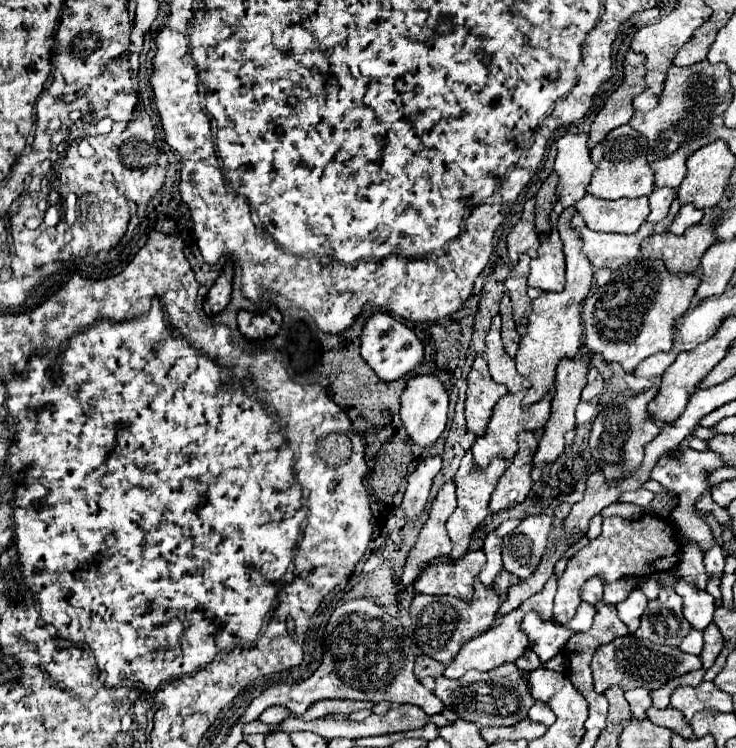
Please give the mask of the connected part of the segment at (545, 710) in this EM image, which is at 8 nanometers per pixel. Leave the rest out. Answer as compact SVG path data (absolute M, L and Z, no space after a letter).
M535 702L535 706L529 710L529 718L531 718L533 722L541 722L541 724L549 726L549 724L553 722L553 712L551 712L551 708L549 708L547 704Z

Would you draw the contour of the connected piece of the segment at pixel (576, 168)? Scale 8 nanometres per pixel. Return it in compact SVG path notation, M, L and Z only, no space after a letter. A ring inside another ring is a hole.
M565 134L557 140L557 158L553 170L559 176L559 198L553 212L561 214L587 194L587 184L595 170L587 148L587 134Z

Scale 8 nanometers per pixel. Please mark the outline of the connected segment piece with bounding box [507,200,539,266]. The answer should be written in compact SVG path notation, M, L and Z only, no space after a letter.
M529 200L523 208L521 220L511 228L511 232L507 236L507 250L509 250L509 258L511 258L513 266L517 264L519 254L527 254L531 258L537 256L539 236L533 228L533 212L535 212L535 202Z

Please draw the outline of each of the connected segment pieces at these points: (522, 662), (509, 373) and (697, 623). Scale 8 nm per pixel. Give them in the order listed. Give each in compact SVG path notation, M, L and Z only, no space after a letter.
M527 650L515 664L517 664L521 670L525 670L525 672L531 672L531 670L535 670L535 668L544 666L539 658L537 658L537 654L533 654L531 650Z
M495 316L495 320L491 322L491 330L485 338L485 344L487 344L485 360L489 364L489 374L495 382L505 384L511 394L517 394L521 390L529 390L529 380L517 372L515 360L503 348L499 328L501 328L501 318Z
M679 568L671 570L671 576L675 580L673 590L683 598L683 616L687 622L699 630L705 630L707 624L713 620L713 610L715 610L715 598L707 594L705 590L699 590L695 584L687 582L681 574Z

